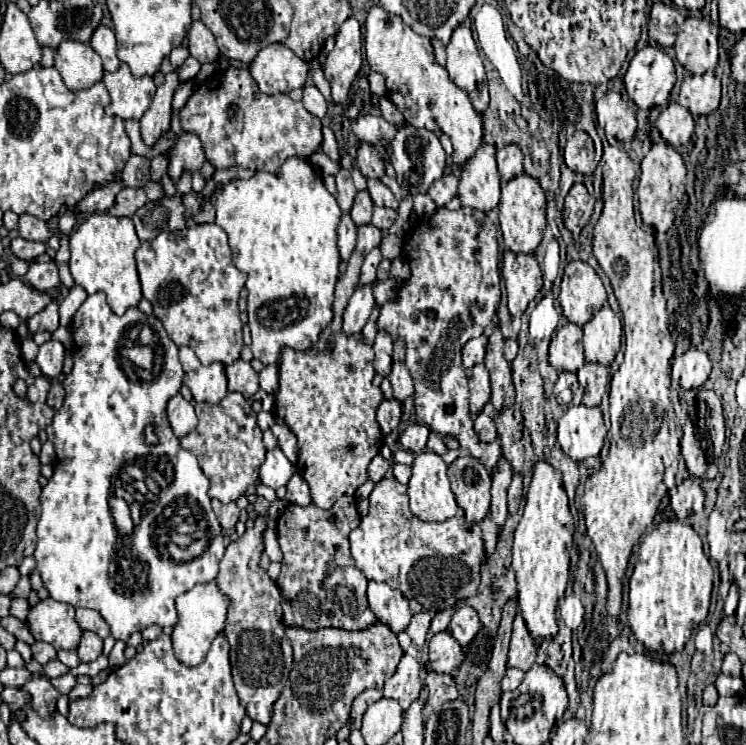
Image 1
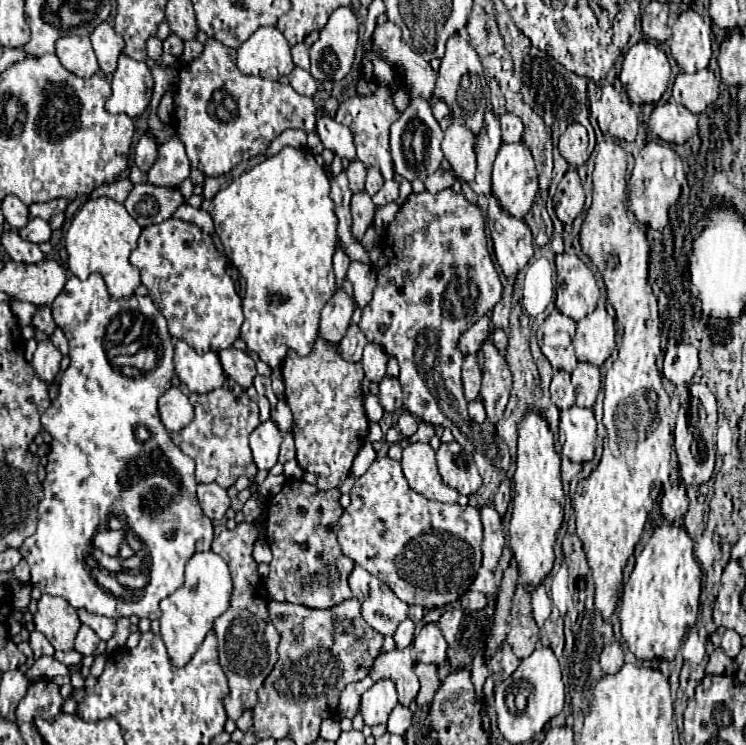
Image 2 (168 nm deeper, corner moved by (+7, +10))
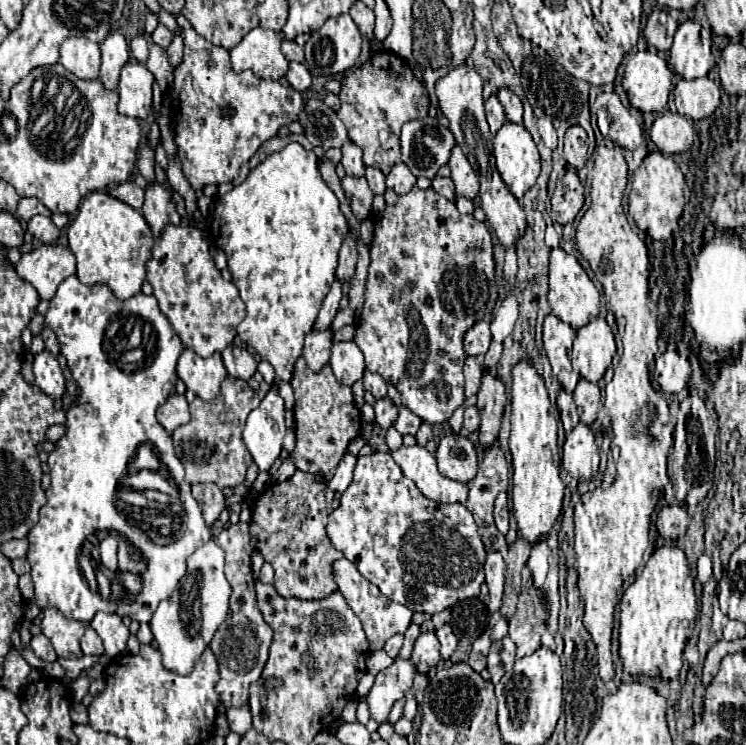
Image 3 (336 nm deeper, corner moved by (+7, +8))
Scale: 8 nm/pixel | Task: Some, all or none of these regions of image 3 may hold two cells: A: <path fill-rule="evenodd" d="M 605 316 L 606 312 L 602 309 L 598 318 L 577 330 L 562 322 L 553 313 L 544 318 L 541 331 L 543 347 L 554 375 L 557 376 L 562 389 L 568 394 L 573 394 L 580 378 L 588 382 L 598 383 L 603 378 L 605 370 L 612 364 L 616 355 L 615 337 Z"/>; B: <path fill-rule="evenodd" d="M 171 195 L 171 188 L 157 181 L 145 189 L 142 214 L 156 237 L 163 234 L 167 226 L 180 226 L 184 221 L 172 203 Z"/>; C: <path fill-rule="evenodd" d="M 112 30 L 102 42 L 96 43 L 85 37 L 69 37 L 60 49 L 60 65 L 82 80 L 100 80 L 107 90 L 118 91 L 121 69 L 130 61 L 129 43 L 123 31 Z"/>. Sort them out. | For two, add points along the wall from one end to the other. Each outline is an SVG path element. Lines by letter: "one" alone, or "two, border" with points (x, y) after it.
A: two, border (576, 330), (569, 359), (572, 368), (580, 377)
B: one
C: two, border (100, 43), (101, 61), (98, 79)

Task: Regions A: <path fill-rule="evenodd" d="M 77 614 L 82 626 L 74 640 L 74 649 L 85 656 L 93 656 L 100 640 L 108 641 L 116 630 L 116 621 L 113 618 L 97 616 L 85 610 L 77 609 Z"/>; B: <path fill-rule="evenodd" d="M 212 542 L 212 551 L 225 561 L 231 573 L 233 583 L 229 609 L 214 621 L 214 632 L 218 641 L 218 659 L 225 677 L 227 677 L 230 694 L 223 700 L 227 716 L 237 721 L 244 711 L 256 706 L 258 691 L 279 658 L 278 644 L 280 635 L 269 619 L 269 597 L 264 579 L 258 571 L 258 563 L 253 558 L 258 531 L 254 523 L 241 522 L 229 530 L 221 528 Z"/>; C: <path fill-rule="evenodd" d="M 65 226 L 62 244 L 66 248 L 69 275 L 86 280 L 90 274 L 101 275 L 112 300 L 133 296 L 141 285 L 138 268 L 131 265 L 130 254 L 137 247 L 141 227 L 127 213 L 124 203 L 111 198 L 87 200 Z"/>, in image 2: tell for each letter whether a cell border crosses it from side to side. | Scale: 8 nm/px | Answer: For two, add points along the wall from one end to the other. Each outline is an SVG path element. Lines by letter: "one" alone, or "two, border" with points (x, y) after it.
A: two, border (82, 625), (88, 625), (100, 639)
B: one
C: one

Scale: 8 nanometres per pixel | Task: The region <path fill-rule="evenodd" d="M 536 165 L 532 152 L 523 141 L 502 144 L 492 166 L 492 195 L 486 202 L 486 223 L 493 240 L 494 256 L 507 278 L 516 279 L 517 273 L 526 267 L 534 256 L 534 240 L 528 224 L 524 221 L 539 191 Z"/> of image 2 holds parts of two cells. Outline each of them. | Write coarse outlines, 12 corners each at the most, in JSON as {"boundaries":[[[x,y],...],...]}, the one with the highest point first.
{"boundaries":[[[502,144],[492,166],[492,196],[524,220],[539,191],[532,152]],[[486,199],[486,223],[494,256],[516,279],[534,256],[524,220],[505,215]]]}

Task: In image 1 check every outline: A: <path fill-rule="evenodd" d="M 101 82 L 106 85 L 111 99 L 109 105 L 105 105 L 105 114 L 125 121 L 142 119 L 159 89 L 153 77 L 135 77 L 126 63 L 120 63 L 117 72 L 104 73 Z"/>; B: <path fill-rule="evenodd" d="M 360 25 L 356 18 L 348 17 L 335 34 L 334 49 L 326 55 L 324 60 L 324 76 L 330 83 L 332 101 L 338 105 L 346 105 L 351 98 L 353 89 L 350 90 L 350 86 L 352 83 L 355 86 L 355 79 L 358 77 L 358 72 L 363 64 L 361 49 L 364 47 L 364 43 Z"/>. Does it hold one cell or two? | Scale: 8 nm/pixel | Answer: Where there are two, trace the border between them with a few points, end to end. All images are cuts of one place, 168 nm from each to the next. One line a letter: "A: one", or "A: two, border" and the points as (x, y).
A: one
B: one

